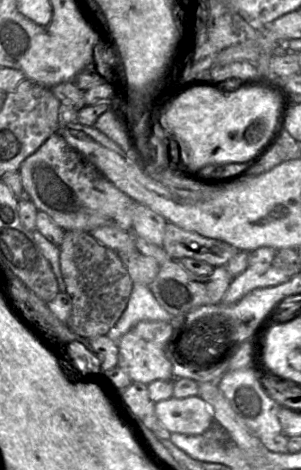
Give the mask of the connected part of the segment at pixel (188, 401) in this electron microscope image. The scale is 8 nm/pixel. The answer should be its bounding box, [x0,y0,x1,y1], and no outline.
[154,395,214,434]

